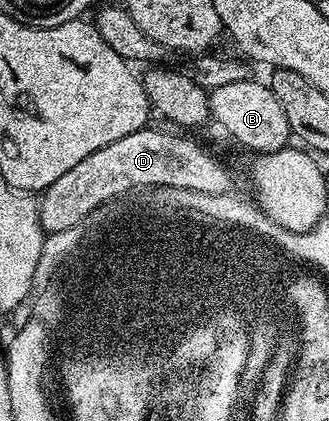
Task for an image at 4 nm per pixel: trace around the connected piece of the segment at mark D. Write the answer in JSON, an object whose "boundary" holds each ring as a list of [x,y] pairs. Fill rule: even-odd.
{"boundary":[[[147,126],[132,134],[124,134],[124,138],[116,138],[116,142],[88,154],[84,162],[76,162],[72,170],[60,174],[60,178],[56,178],[56,182],[52,182],[52,186],[40,196],[43,233],[55,234],[59,228],[73,224],[89,212],[98,201],[106,200],[111,193],[122,192],[130,185],[165,181],[209,189],[216,198],[229,192],[232,188],[229,170],[208,149],[189,140],[186,137],[189,135],[174,132],[161,132],[158,128]]]}

